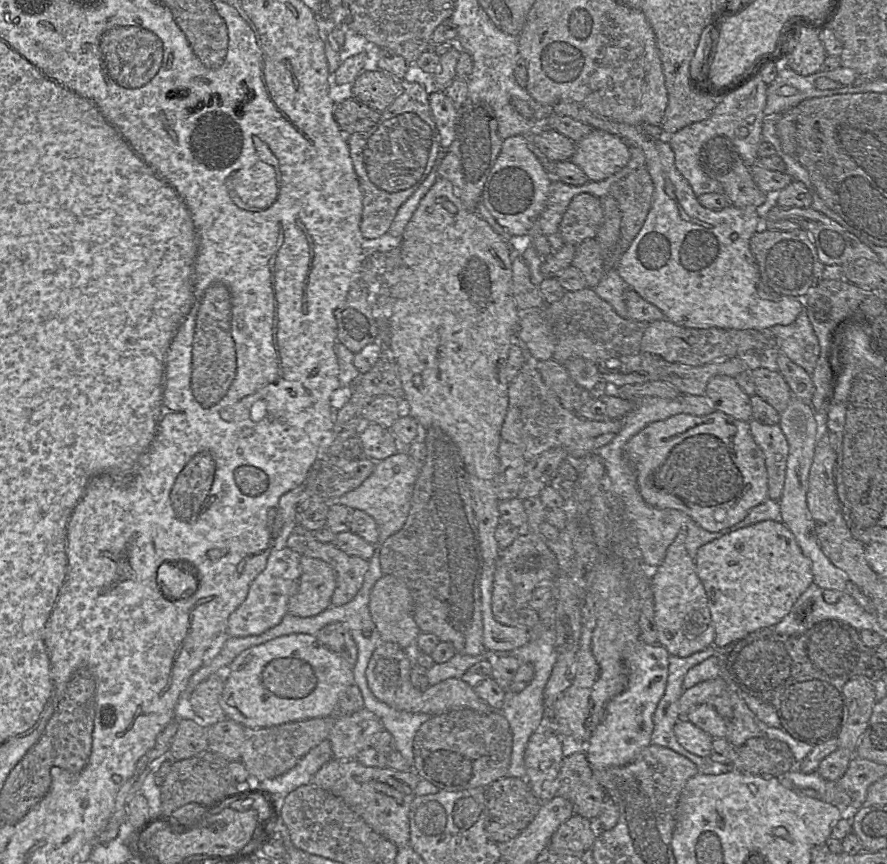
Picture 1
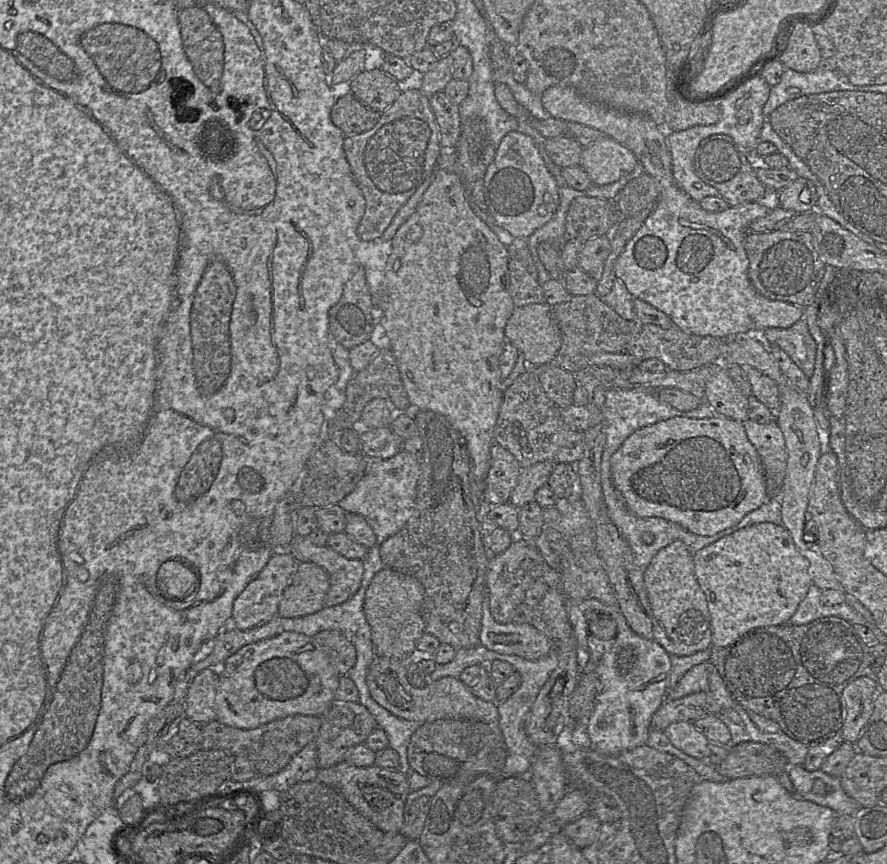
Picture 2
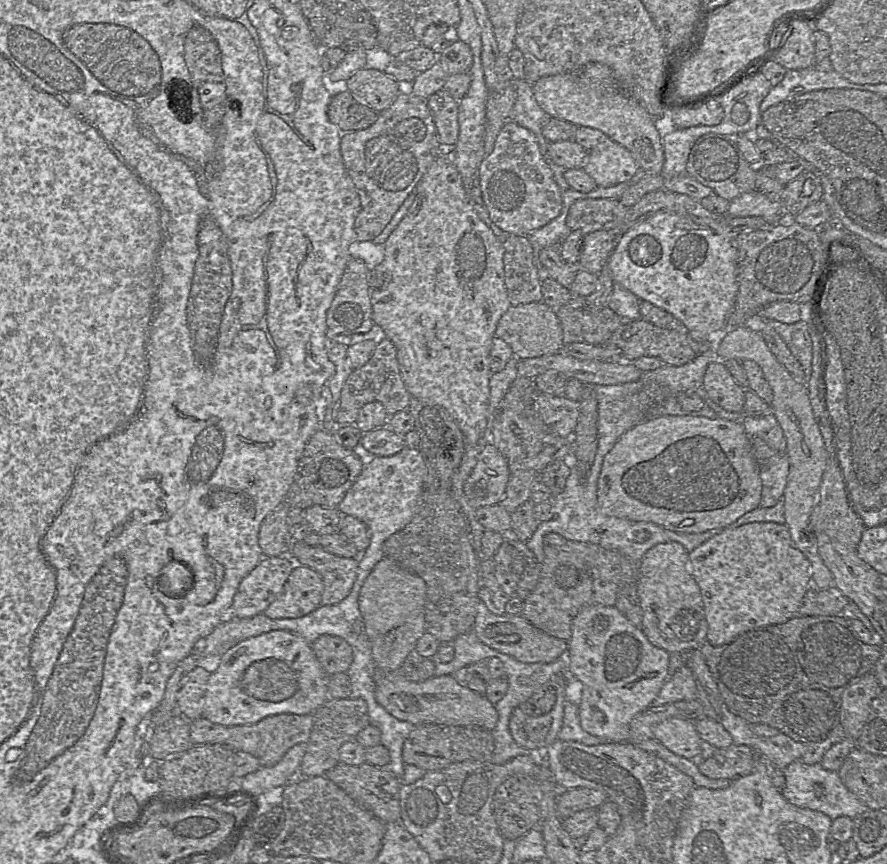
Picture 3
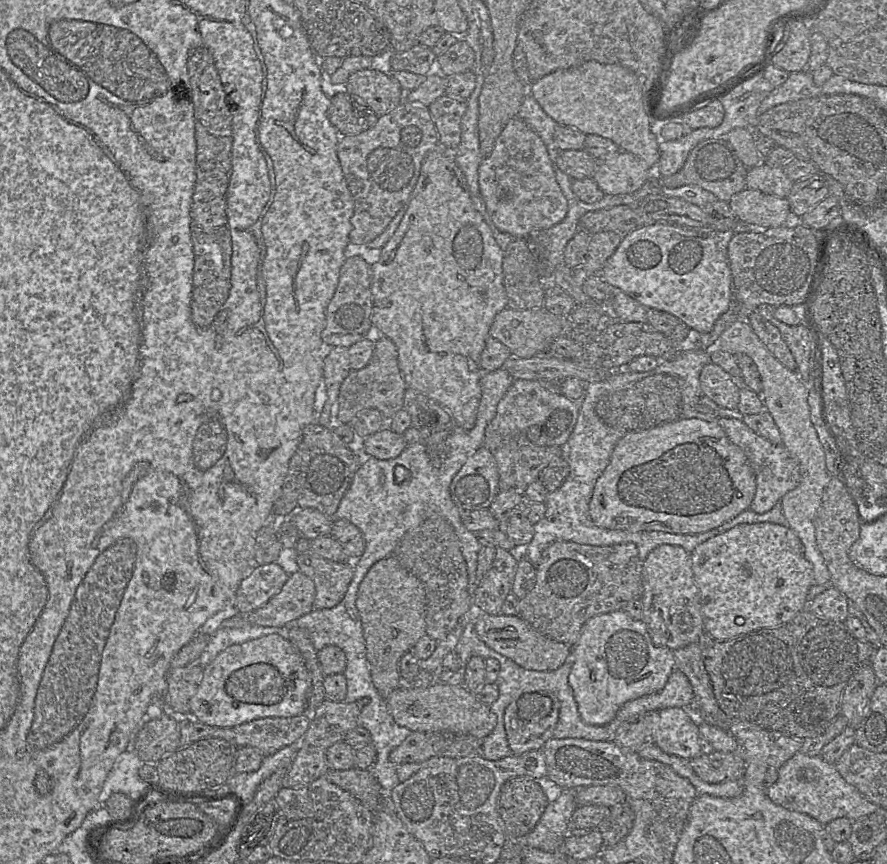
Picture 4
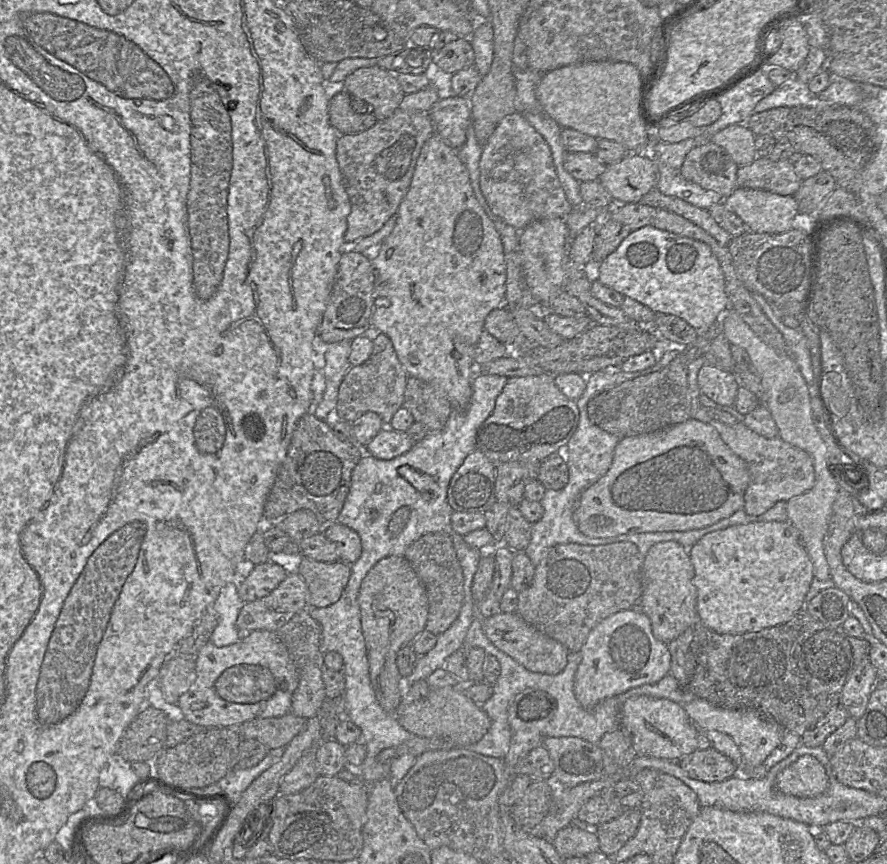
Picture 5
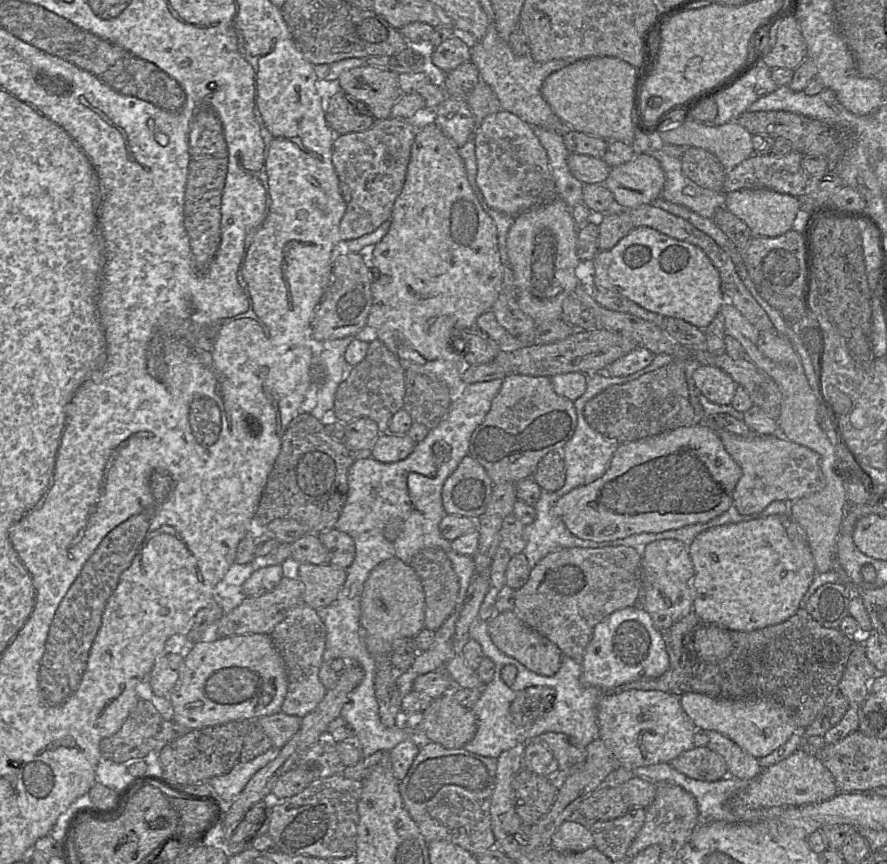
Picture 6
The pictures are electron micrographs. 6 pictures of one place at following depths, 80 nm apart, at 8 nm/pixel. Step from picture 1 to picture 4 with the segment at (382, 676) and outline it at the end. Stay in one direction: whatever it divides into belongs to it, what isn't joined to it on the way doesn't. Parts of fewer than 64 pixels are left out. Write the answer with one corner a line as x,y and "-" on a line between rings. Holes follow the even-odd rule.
435,681
427,688
400,685
385,701
395,722
399,726
410,729
412,732
450,732
484,739
491,733
497,723
497,717
489,706
479,701
464,685
452,686
438,681

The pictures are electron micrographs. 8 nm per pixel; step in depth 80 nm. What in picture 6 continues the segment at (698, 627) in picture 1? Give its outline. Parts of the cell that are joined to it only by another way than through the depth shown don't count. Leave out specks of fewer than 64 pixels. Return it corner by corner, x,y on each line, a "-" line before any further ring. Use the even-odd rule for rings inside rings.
663,539
649,543
642,555
642,593
644,610
650,615
654,626
663,631
693,611
695,570
688,546
679,540

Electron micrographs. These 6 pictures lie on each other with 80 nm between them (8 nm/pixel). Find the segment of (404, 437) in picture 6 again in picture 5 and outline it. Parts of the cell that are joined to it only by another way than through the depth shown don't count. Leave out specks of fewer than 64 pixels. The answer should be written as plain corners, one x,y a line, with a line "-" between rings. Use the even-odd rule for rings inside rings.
385,426
366,446
368,453
383,460
390,460
408,452
414,442
406,432

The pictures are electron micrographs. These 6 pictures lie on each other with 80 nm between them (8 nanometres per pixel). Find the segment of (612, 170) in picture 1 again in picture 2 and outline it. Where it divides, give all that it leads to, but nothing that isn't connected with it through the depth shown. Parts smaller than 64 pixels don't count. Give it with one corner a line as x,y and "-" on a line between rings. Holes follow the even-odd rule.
602,137
584,147
579,166
588,173
594,186
604,186
624,178
637,164
631,150
610,137

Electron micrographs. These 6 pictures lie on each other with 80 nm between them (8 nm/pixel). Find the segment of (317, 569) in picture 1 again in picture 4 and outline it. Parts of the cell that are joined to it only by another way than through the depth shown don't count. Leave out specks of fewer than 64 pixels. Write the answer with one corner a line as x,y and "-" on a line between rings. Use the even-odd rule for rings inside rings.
297,571
289,575
281,591
264,606
244,615
253,626
283,627
315,609
314,599
313,580

